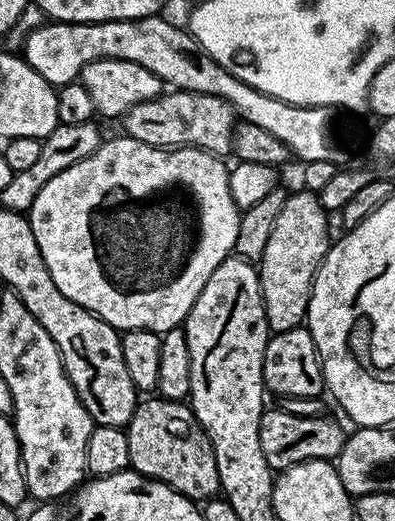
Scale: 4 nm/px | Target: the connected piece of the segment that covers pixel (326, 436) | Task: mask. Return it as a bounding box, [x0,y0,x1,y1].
[258,408,346,472]

